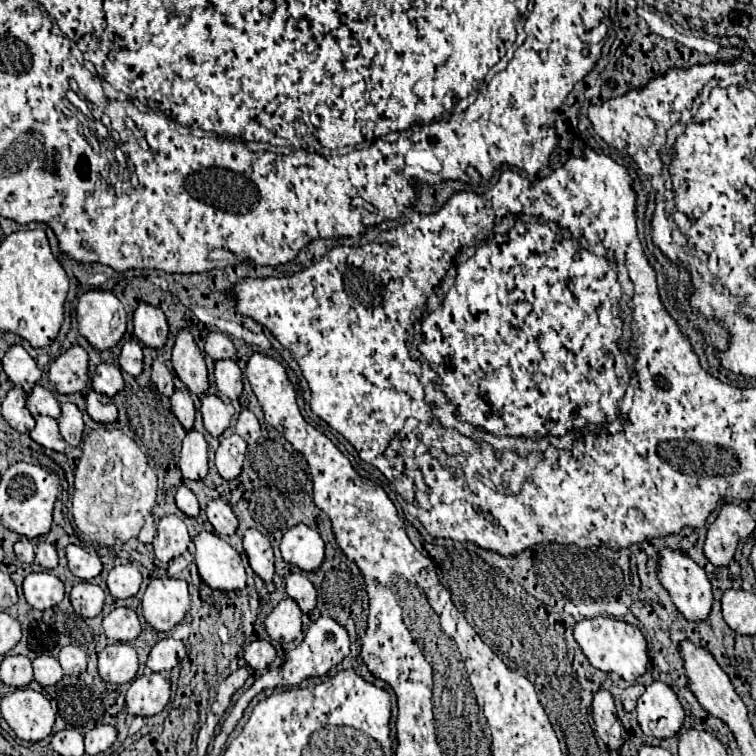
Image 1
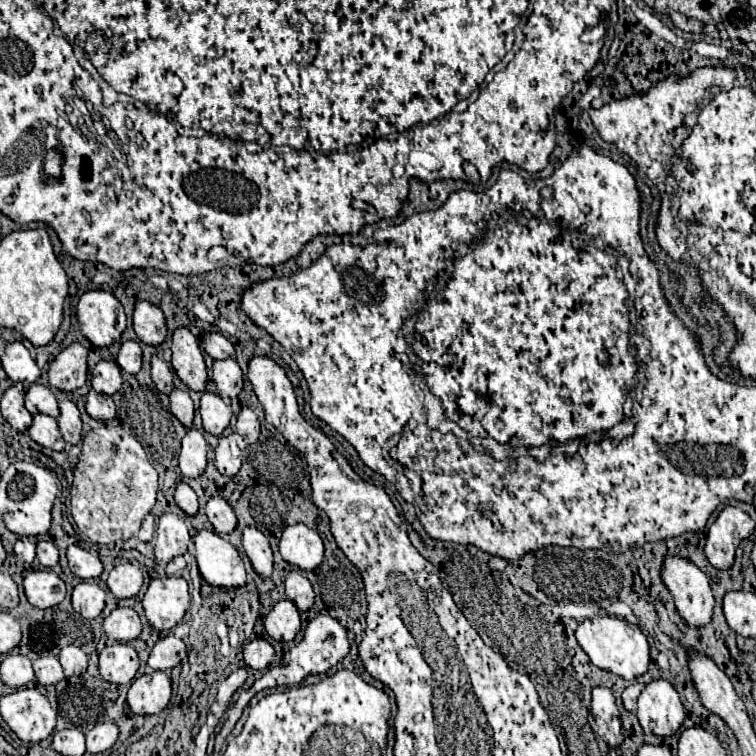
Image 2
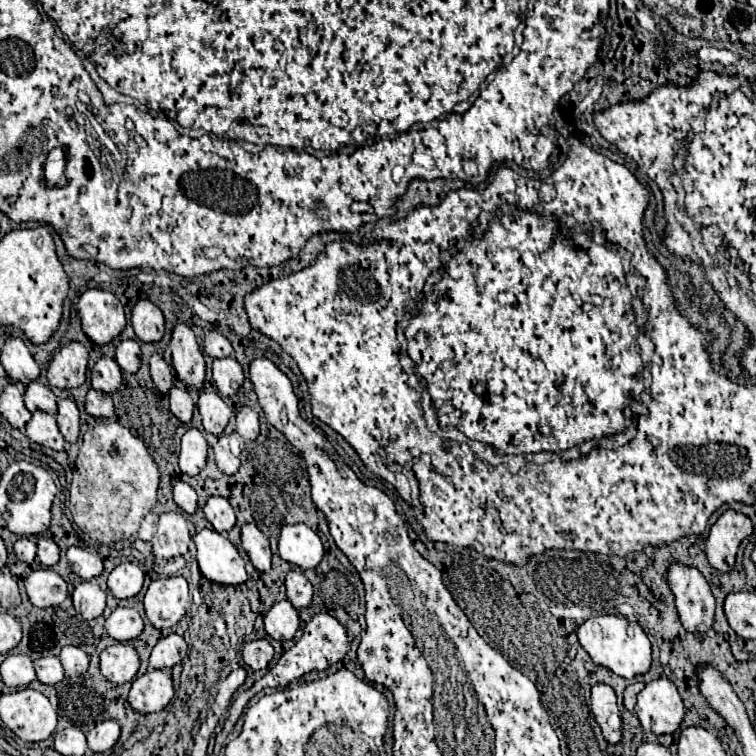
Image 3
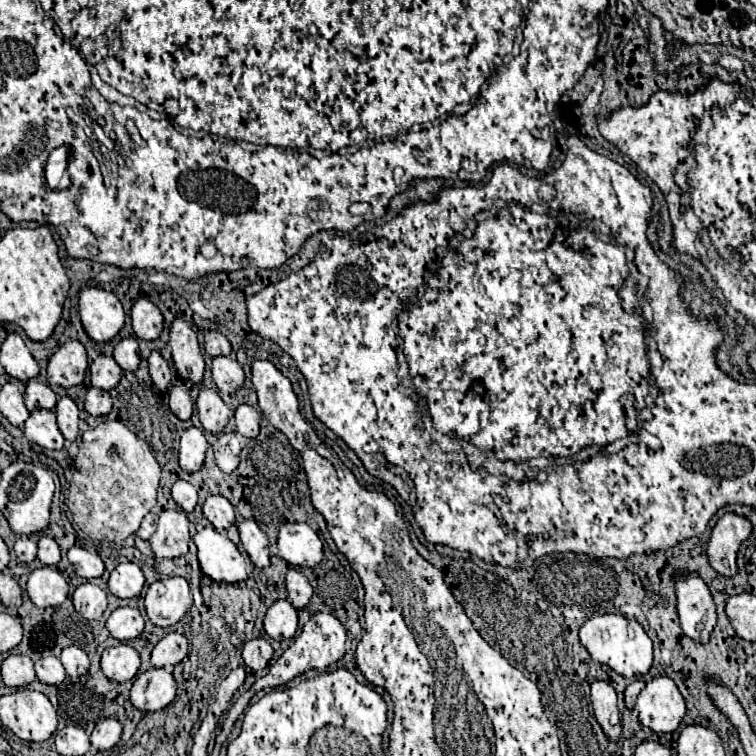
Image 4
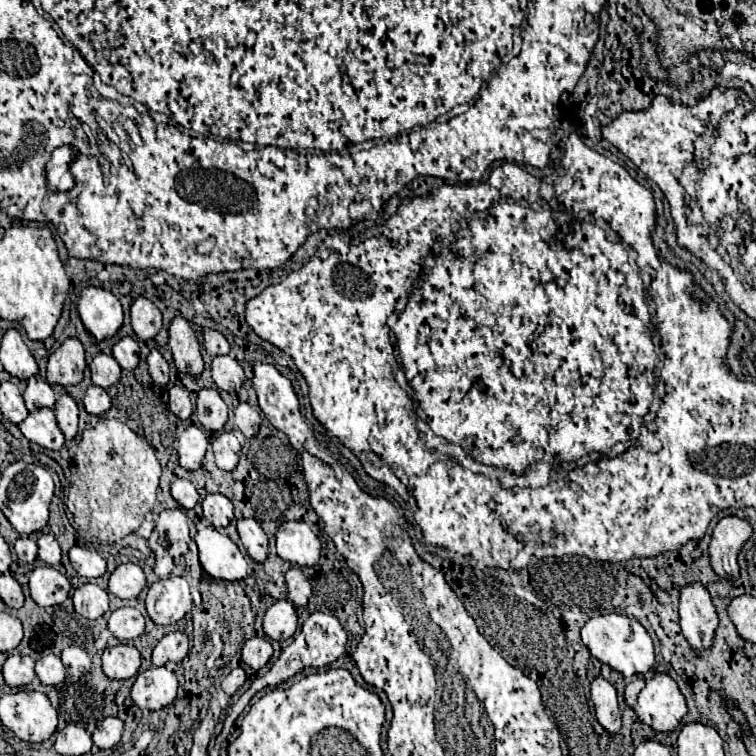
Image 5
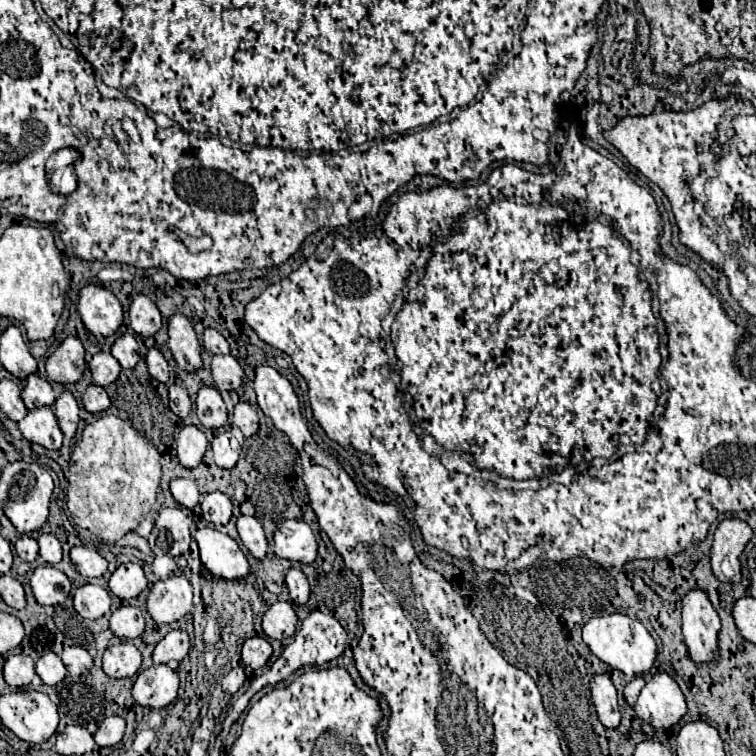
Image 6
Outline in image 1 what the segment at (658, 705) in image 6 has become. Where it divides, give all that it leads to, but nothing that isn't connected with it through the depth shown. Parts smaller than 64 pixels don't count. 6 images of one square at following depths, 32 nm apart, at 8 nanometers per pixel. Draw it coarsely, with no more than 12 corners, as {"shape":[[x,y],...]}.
{"shape":[[652,682],[636,716],[646,736],[670,738],[686,712],[666,682]]}

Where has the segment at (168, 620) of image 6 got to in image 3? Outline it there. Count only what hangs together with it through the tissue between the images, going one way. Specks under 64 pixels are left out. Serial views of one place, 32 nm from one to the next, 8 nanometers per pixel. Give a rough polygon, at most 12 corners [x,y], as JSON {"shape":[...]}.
{"shape":[[180,576],[154,580],[146,616],[160,630],[178,624],[190,604]]}

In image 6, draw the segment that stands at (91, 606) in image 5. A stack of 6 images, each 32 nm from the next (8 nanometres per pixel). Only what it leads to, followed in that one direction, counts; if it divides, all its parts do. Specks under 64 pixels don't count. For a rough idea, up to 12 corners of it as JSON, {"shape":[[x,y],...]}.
{"shape":[[86,584],[74,592],[74,608],[96,620],[110,610],[110,594]]}

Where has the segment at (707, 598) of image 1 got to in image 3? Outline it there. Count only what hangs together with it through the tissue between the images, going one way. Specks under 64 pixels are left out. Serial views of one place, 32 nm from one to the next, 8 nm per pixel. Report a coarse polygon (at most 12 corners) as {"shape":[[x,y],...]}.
{"shape":[[670,566],[668,582],[684,630],[704,638],[714,596],[696,568]]}

